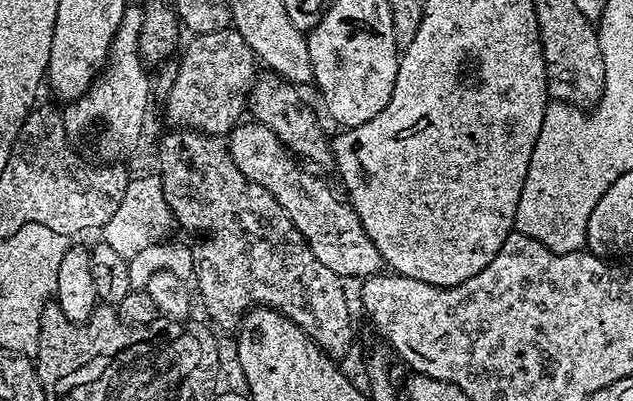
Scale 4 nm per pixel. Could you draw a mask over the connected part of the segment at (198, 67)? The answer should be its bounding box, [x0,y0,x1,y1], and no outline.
[166,27,258,137]

